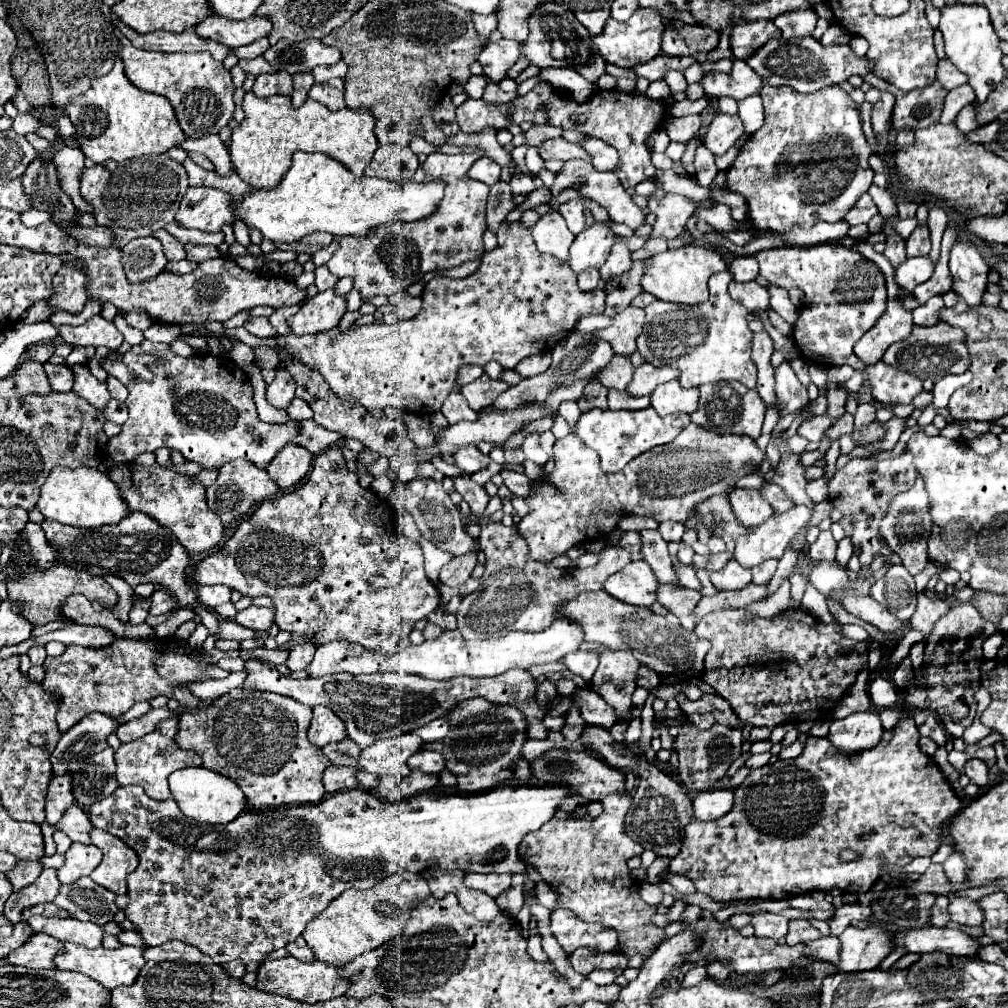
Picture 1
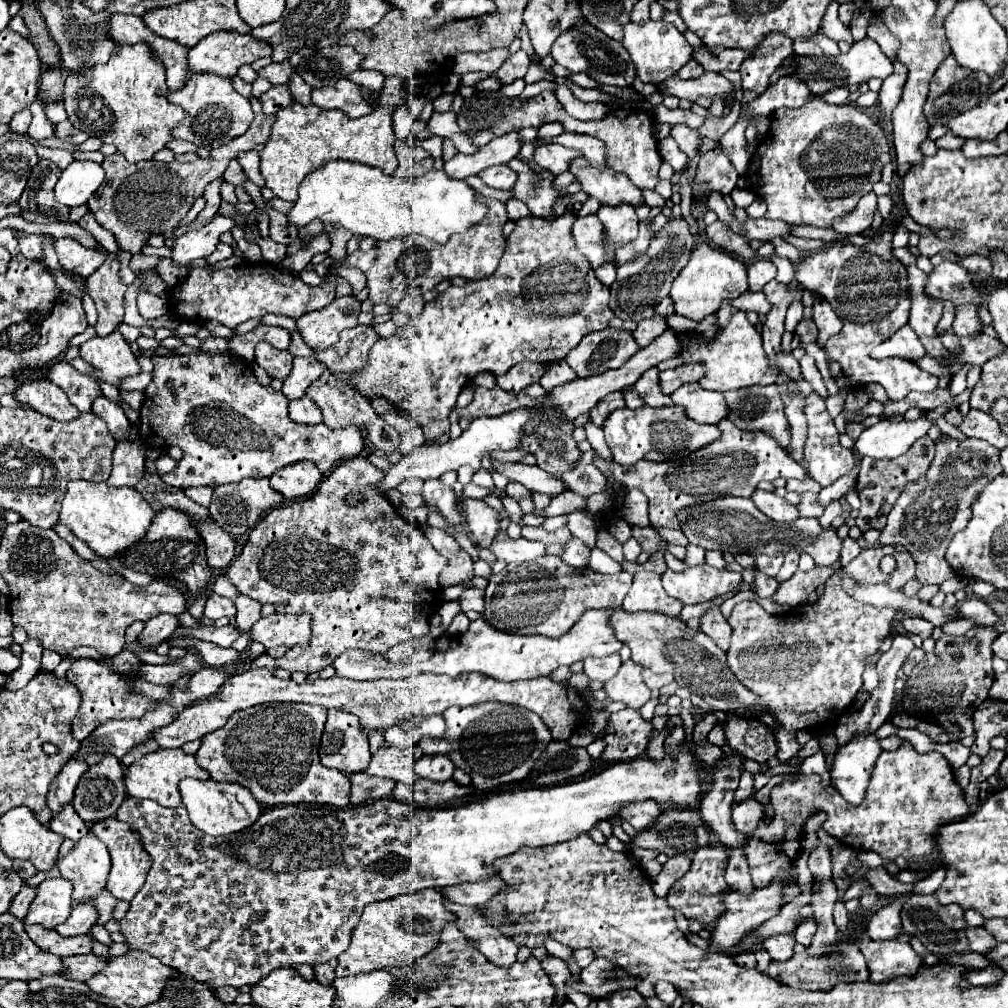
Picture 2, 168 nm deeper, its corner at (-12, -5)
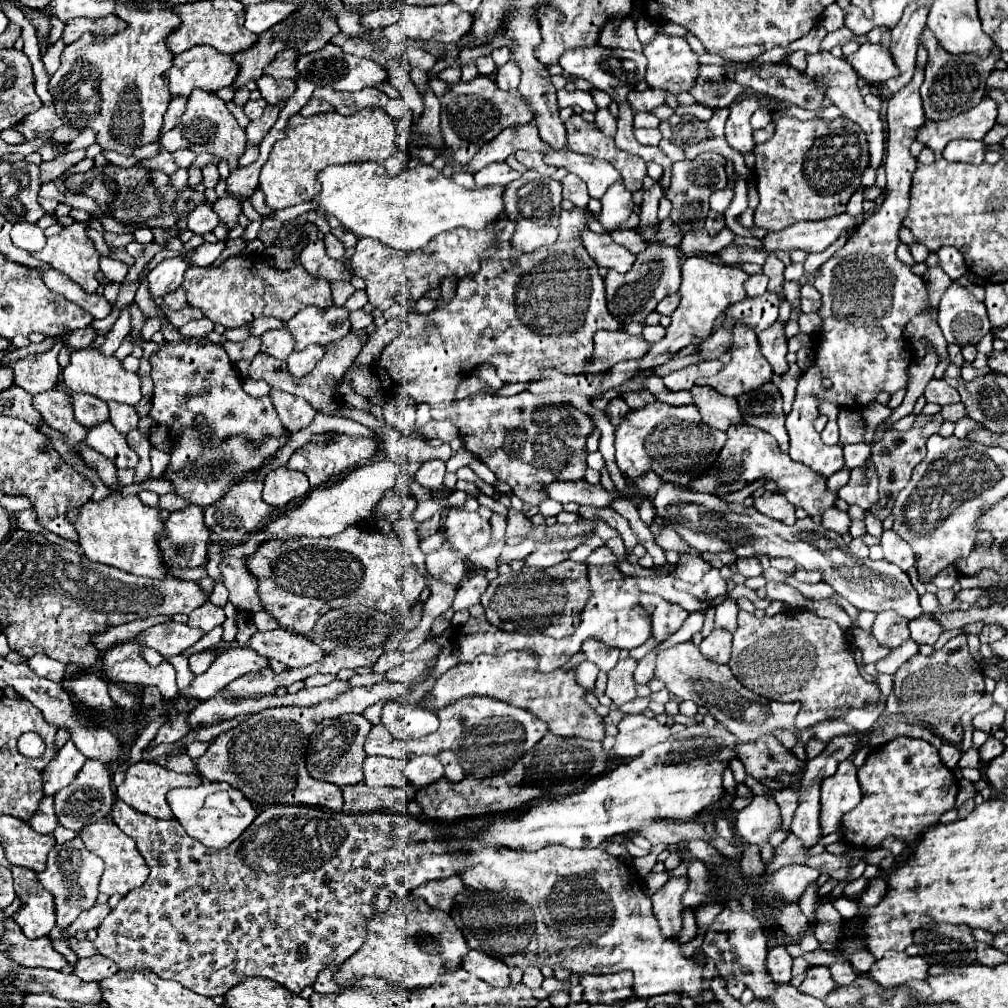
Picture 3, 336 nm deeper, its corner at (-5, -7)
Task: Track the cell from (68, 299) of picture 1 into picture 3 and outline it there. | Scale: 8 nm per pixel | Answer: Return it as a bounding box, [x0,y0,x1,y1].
[9,340,65,394]

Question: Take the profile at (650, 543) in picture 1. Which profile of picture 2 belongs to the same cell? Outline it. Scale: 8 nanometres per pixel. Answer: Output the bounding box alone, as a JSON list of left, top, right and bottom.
[632,528,668,556]

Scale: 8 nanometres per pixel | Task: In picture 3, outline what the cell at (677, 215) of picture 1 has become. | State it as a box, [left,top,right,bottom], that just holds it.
[605,242,681,322]

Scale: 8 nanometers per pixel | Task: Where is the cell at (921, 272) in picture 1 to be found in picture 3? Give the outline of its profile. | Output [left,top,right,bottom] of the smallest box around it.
[937,282,991,346]

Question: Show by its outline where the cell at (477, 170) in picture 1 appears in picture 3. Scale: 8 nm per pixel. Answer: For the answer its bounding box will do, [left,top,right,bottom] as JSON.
[475,162,521,186]

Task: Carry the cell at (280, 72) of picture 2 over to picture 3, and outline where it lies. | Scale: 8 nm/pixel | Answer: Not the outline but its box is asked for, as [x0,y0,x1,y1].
[267,50,299,78]

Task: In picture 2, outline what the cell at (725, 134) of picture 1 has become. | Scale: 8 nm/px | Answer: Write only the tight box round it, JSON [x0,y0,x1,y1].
[692,146,738,218]

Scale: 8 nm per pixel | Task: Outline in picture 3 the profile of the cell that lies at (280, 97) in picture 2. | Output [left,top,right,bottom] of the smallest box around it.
[243,98,267,120]

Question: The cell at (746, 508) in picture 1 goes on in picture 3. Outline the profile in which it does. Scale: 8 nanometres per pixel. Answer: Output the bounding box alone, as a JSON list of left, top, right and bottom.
[755,492,795,524]

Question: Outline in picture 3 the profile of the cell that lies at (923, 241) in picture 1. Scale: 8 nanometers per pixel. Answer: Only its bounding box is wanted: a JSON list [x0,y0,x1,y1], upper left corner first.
[937,246,973,280]

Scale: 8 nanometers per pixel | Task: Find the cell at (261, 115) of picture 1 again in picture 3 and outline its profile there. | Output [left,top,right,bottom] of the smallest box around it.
[259,108,409,210]

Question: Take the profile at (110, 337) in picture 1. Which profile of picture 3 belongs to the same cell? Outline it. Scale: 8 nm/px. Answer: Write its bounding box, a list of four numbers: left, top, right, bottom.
[63,350,143,406]

